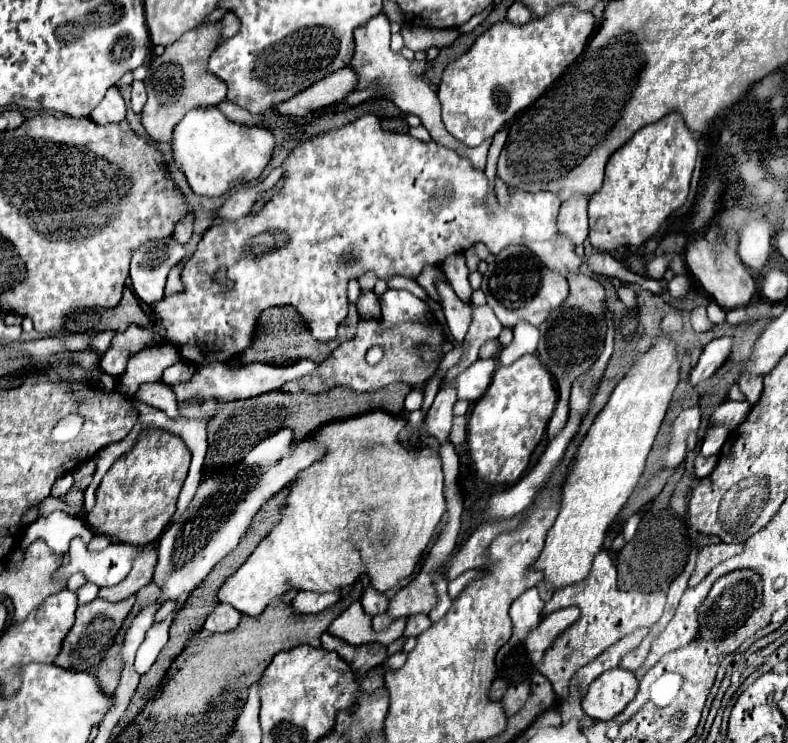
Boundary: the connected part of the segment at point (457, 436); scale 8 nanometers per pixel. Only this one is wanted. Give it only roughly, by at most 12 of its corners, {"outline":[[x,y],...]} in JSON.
{"outline":[[454,417],[450,441],[462,445],[466,439],[466,417]]}

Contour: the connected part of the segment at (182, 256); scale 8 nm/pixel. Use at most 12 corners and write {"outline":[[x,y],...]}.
{"outline":[[172,235],[134,251],[134,293],[156,305],[168,273],[186,261]]}

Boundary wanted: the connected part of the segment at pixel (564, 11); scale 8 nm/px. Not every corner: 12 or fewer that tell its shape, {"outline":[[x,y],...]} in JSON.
{"outline":[[594,13],[492,25],[442,73],[468,147],[528,109],[582,53]]}

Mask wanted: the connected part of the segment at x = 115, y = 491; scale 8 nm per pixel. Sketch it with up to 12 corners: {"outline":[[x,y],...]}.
{"outline":[[144,427],[96,489],[90,529],[138,547],[176,511],[190,449]]}

